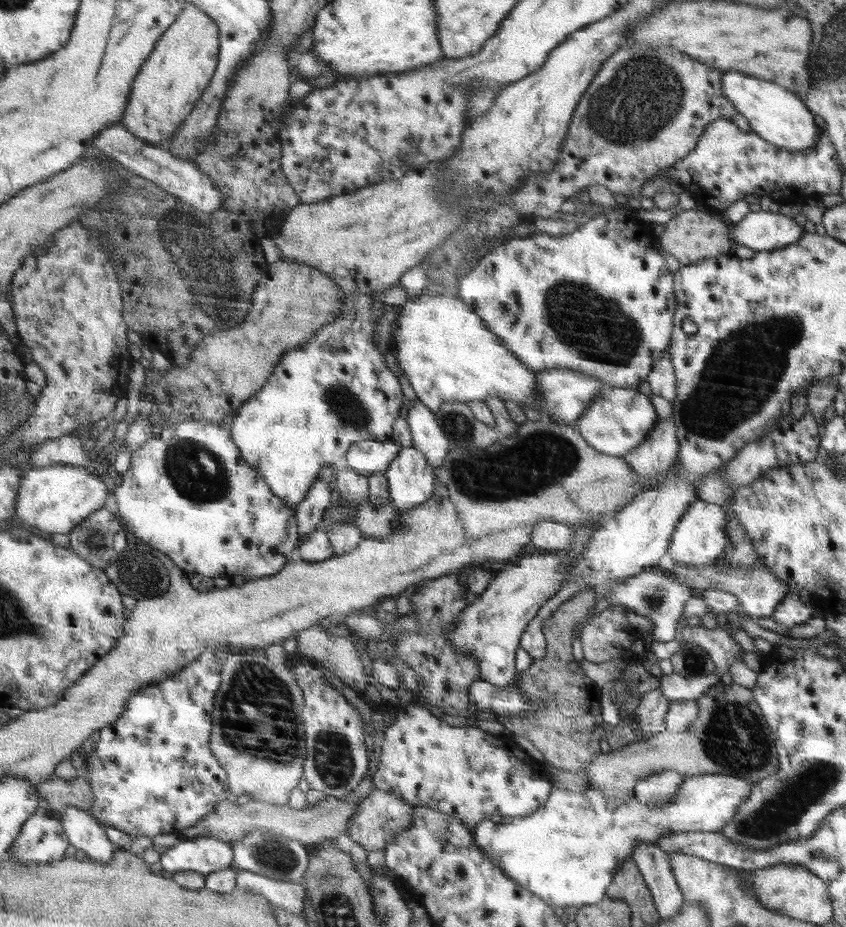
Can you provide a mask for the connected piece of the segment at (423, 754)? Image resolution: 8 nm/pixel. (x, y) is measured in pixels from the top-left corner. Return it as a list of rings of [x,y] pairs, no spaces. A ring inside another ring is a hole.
[[[421,703],[418,705],[410,704],[410,706],[400,706],[398,708],[398,712],[396,712],[396,722],[390,725],[390,728],[385,732],[384,744],[382,744],[382,755],[379,759],[378,770],[376,770],[376,774],[373,778],[374,788],[395,794],[411,805],[424,805],[432,810],[439,810],[444,814],[448,814],[448,816],[453,816],[460,822],[463,822],[463,824],[473,832],[475,825],[490,819],[490,816],[494,814],[494,812],[500,812],[500,815],[504,816],[504,818],[506,816],[521,817],[530,814],[530,812],[534,813],[534,810],[538,809],[539,806],[546,804],[552,788],[556,786],[551,780],[547,766],[528,755],[526,751],[514,742],[512,736],[489,734],[488,732],[484,732],[484,730],[472,728],[472,726],[450,726],[450,724],[441,720],[439,713],[432,707]]]

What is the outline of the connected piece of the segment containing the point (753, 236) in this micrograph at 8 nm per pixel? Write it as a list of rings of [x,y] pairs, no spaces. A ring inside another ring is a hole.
[[[750,211],[733,229],[733,242],[754,252],[774,251],[794,245],[805,234],[800,226],[781,213]]]

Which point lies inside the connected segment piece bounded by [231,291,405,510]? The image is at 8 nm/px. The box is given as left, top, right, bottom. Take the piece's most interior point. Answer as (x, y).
(336, 392)

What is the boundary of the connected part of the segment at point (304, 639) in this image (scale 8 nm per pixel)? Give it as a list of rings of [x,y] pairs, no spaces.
[[[320,623],[301,630],[295,637],[298,642],[296,651],[303,656],[316,658],[325,673],[338,676],[352,690],[366,690],[369,682],[364,664],[360,661],[356,647],[348,639],[330,635]]]

